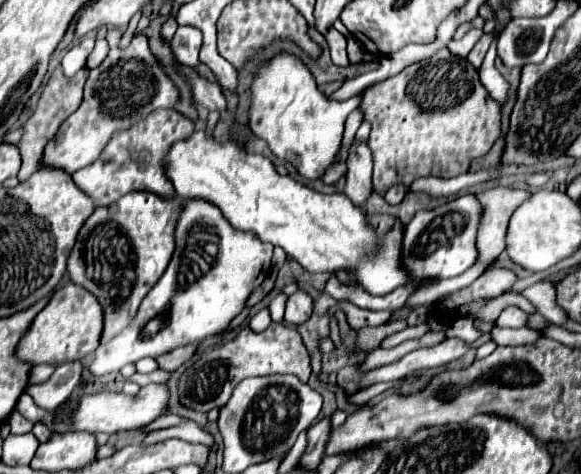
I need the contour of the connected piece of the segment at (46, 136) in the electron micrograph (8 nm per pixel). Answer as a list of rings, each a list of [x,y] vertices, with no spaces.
[[[58,67],[48,85],[44,87],[42,91],[42,97],[38,101],[38,107],[36,111],[32,113],[32,117],[26,121],[24,125],[24,135],[18,143],[20,147],[20,153],[22,153],[22,169],[18,173],[18,179],[20,181],[26,181],[34,171],[42,169],[42,157],[44,157],[44,149],[48,145],[48,141],[54,137],[54,133],[60,129],[60,125],[78,109],[80,101],[82,101],[82,87],[84,87],[84,81],[86,81],[86,69],[82,69],[74,79],[66,79],[62,69]]]

